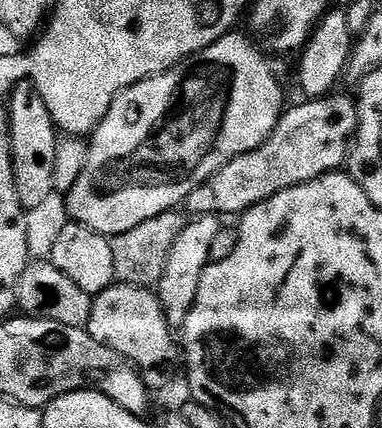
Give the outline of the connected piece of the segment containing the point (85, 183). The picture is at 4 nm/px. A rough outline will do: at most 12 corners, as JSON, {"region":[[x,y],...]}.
{"region":[[226,34],[120,91],[64,198],[97,234],[181,207],[287,109]]}

